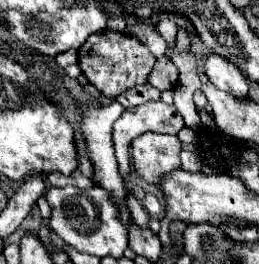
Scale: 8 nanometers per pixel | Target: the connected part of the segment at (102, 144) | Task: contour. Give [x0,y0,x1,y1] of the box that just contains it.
[82,101,130,227]

